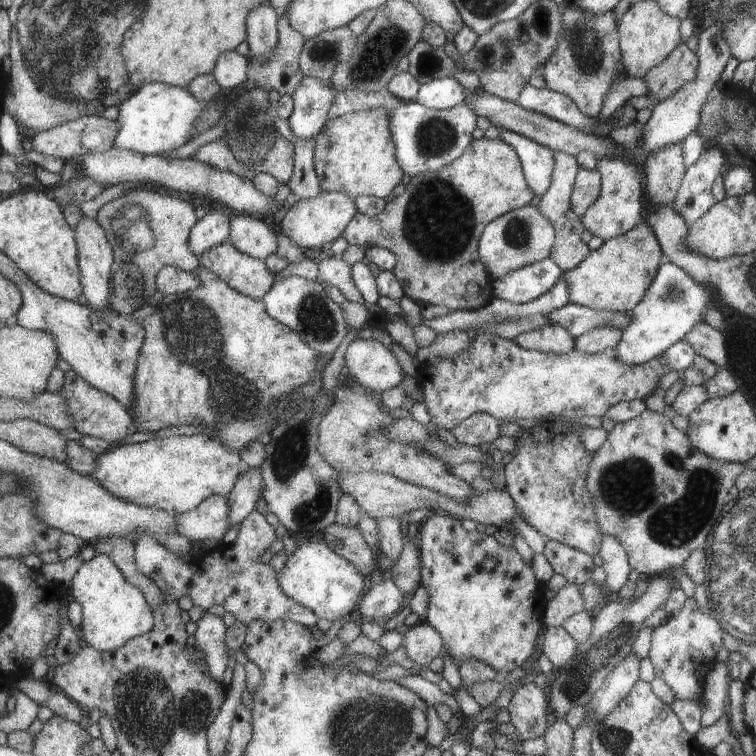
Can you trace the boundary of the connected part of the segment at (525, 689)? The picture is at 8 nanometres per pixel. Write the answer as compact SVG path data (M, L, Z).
M534 682L520 686L507 709L510 711L511 723L520 732L522 741L545 734L548 699L543 688Z

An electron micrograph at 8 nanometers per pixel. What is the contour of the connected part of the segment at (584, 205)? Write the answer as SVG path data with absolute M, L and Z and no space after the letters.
M579 167L575 179L574 191L571 193L571 207L579 216L583 216L588 208L599 199L602 191L602 177L597 168L586 169Z

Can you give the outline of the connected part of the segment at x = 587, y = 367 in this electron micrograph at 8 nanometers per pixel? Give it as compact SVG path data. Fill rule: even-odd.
M488 332L472 336L470 348L460 352L454 358L440 358L436 364L419 363L415 378L423 391L424 402L432 422L450 431L462 420L475 413L490 414L504 422L512 418L530 419L553 416L566 420L590 420L597 423L604 417L610 406L621 401L646 398L656 388L660 378L669 372L670 368L666 368L666 358L663 355L640 366L628 366L618 360L614 348L608 348L600 354L582 354L573 349L567 354L554 355L520 348L514 340Z

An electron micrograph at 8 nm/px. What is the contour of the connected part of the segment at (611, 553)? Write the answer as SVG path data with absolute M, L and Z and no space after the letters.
M609 535L603 536L599 555L602 557L602 567L606 572L603 587L610 597L615 597L629 580L632 571L630 557L623 545Z

